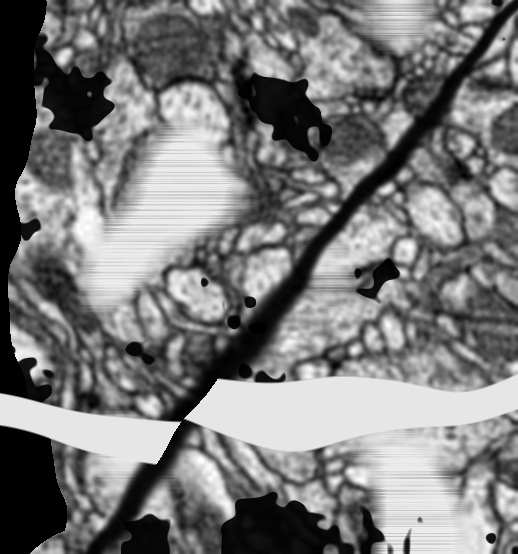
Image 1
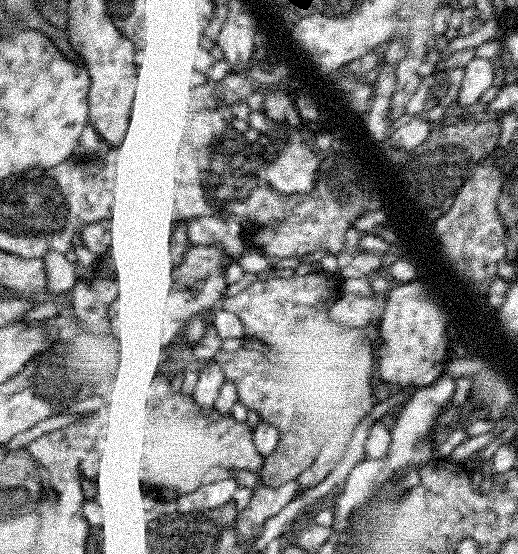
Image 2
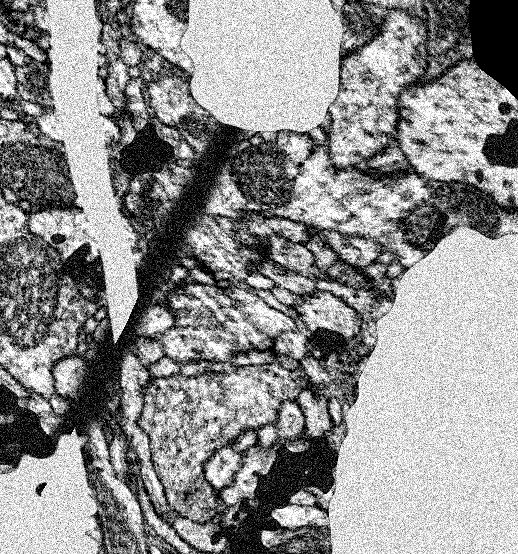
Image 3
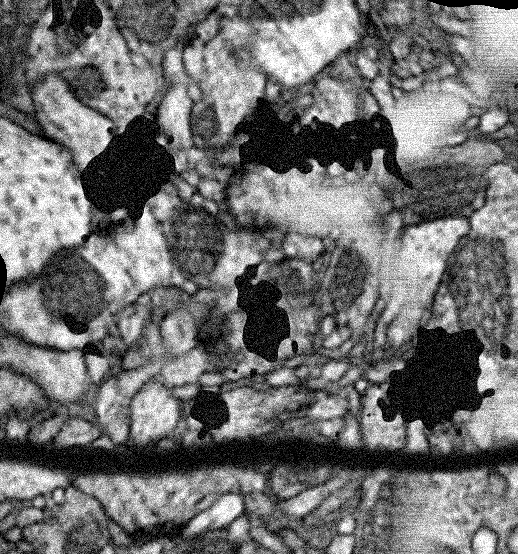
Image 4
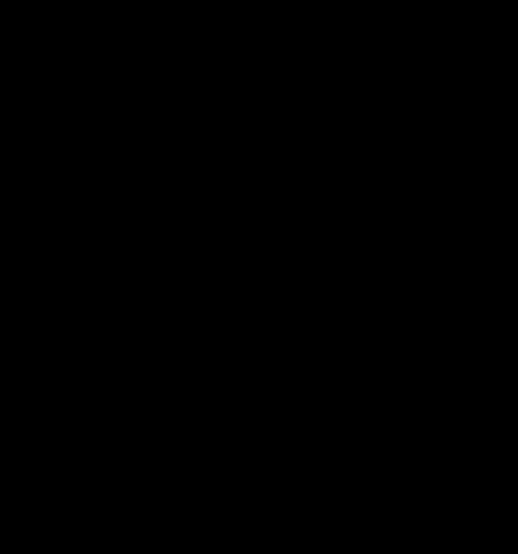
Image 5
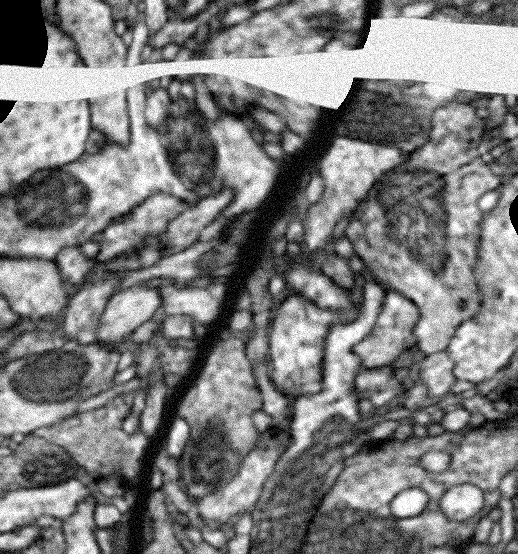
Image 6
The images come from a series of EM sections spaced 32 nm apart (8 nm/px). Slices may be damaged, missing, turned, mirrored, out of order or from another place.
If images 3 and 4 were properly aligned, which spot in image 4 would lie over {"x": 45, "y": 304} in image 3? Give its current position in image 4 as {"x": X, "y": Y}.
{"x": 466, "y": 311}

